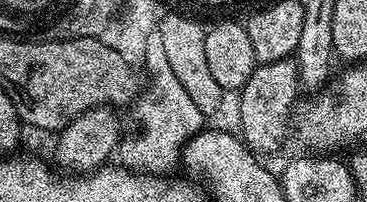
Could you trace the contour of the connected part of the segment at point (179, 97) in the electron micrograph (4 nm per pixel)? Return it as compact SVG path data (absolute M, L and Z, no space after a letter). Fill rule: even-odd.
M154 38L149 44L149 51L143 56L145 69L149 72L149 82L144 82L132 102L134 133L126 132L120 138L120 144L115 152L118 162L126 169L135 173L150 175L168 174L168 169L178 164L181 151L193 134L206 128L207 116L195 107L195 102L187 95L182 83L179 83L170 62L166 58L166 51L160 41ZM129 133L129 134L128 134Z

